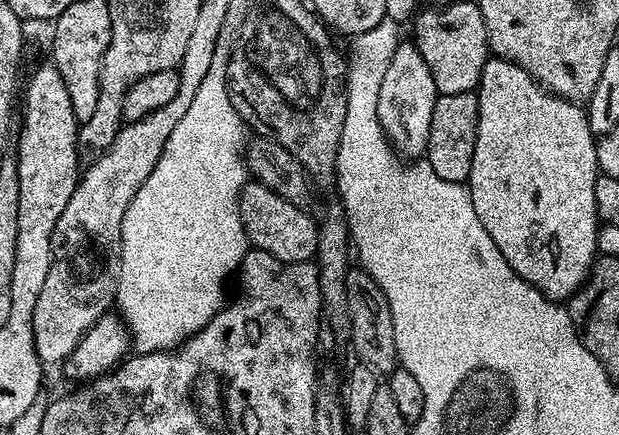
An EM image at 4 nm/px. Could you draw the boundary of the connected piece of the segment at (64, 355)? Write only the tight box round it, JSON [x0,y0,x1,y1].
[33,110,175,366]

